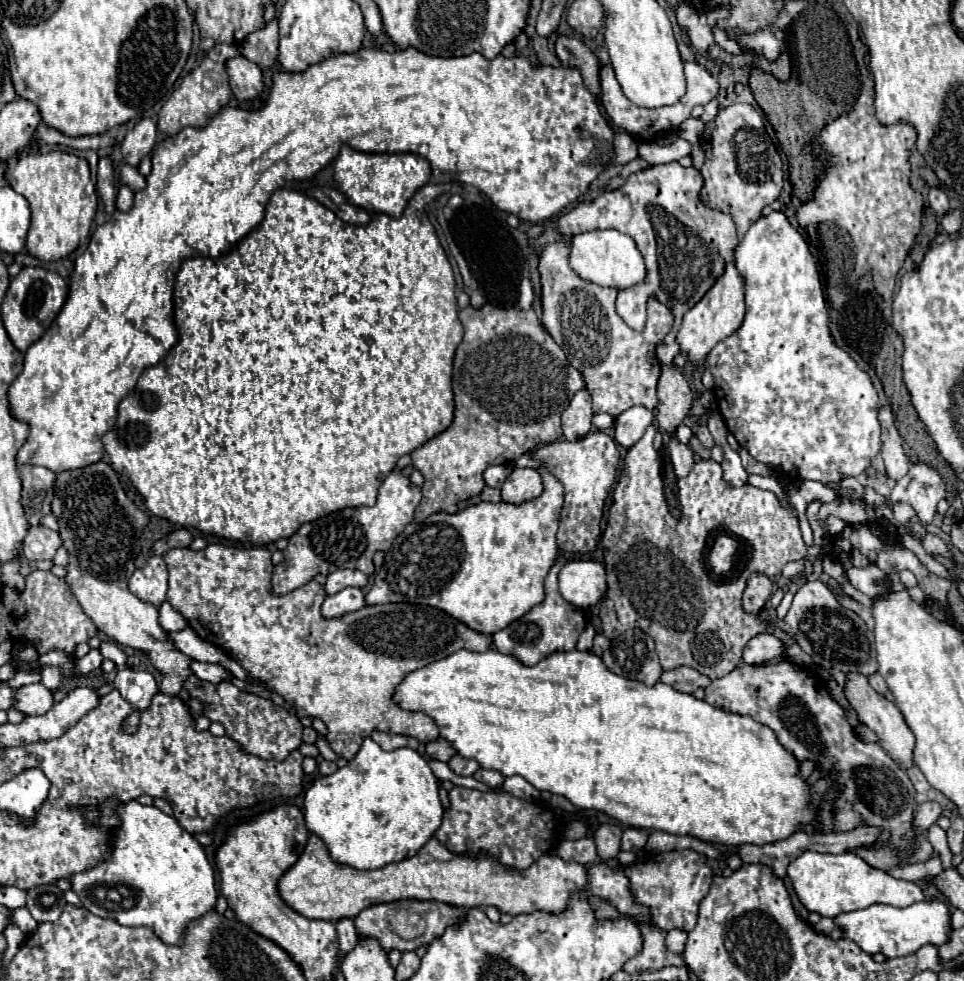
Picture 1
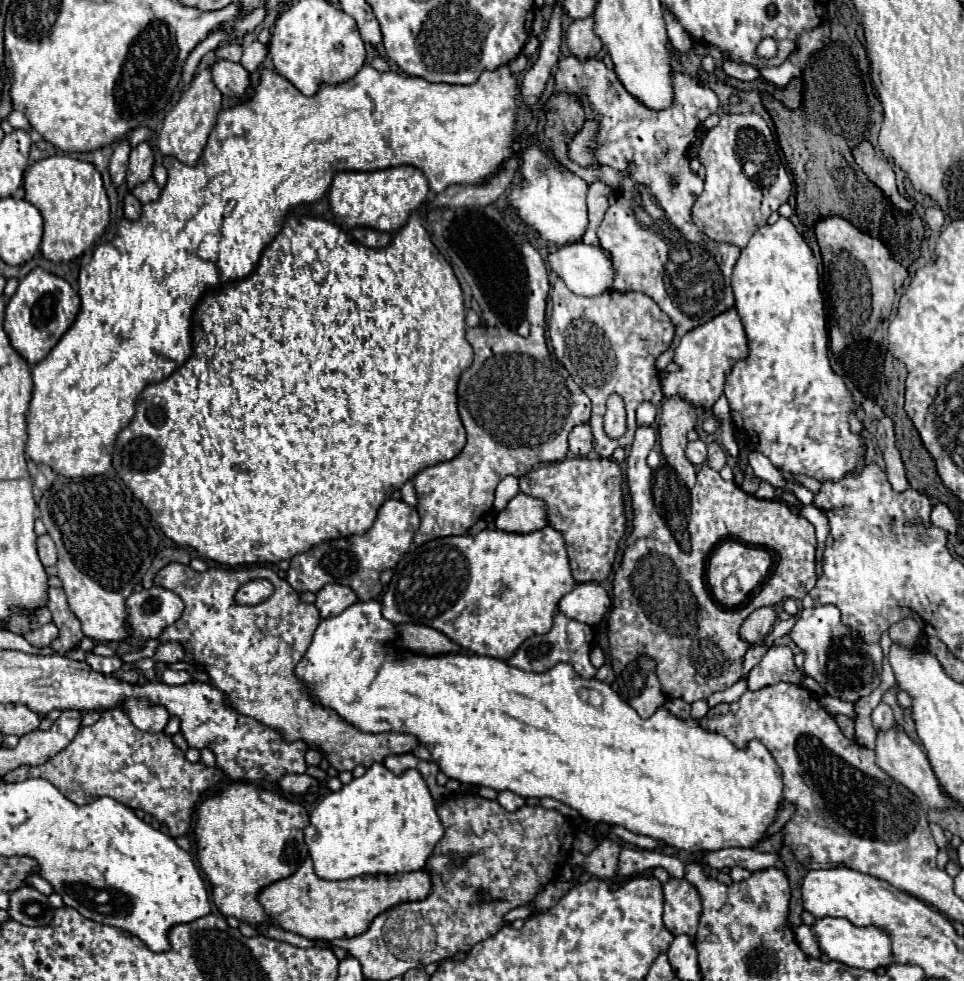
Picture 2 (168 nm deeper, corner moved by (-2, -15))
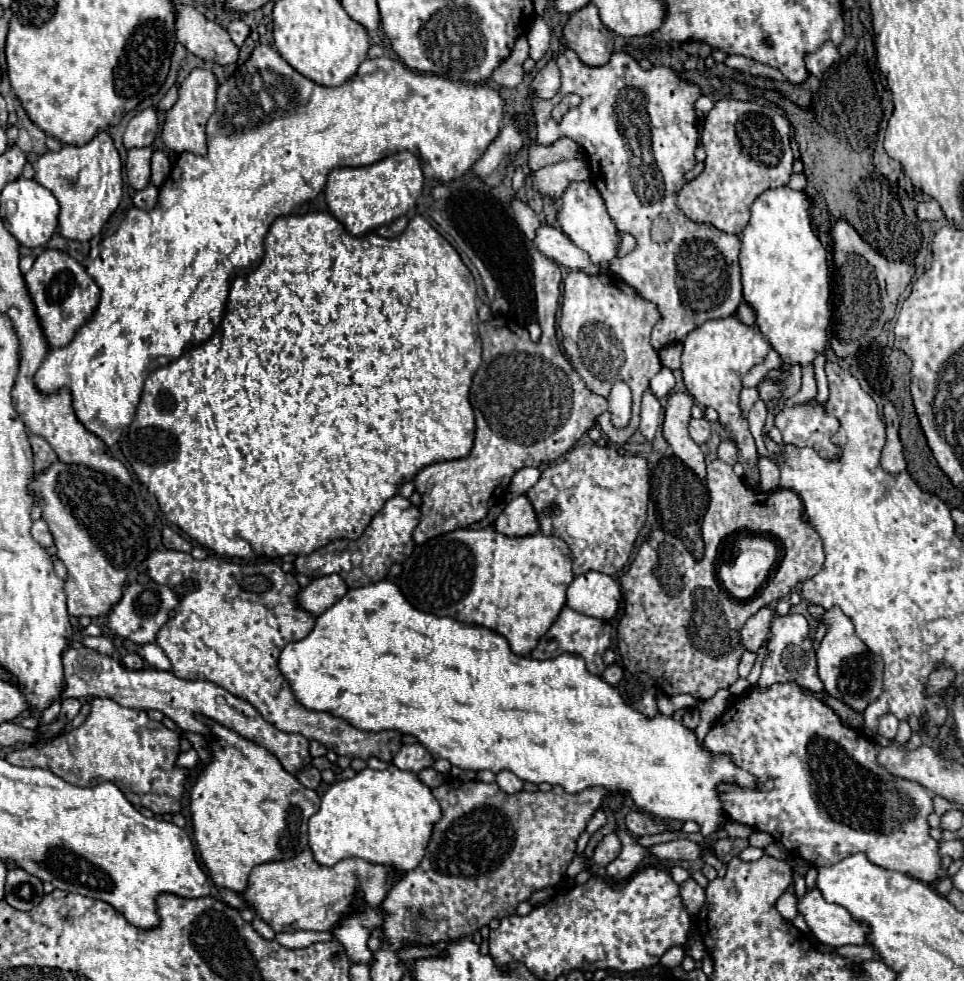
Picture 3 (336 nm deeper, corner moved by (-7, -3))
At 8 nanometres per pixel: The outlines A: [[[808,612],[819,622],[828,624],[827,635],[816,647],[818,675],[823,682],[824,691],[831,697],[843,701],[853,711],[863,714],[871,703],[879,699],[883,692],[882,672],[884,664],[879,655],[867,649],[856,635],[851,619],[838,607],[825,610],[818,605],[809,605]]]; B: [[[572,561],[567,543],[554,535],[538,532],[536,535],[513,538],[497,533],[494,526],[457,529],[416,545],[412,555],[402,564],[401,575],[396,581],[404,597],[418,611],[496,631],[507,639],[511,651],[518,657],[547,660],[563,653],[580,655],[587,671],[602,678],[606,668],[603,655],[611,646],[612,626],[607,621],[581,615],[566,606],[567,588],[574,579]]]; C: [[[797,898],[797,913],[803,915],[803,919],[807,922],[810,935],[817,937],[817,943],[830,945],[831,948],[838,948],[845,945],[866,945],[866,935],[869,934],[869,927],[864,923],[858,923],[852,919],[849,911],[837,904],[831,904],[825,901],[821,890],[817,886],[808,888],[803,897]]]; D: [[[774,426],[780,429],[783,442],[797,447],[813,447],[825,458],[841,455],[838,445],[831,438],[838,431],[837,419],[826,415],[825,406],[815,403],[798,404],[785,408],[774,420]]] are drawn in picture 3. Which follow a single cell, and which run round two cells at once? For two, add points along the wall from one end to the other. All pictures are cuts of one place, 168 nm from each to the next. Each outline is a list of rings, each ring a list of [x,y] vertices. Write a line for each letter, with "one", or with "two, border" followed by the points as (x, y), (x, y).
A: one
B: two, border (566, 606), (558, 613), (548, 629), (538, 639), (537, 644), (530, 651), (530, 655)
C: one
D: one

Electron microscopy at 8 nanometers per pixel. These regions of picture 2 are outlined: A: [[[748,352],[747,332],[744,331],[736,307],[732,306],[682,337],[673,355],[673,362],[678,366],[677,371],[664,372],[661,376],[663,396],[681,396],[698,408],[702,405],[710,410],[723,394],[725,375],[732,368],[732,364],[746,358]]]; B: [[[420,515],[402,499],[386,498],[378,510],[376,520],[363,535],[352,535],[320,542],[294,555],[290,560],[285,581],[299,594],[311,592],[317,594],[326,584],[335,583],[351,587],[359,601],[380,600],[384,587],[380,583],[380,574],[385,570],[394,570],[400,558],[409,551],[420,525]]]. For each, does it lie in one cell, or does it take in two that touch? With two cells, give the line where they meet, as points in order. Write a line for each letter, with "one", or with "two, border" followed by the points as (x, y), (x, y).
A: one
B: one

